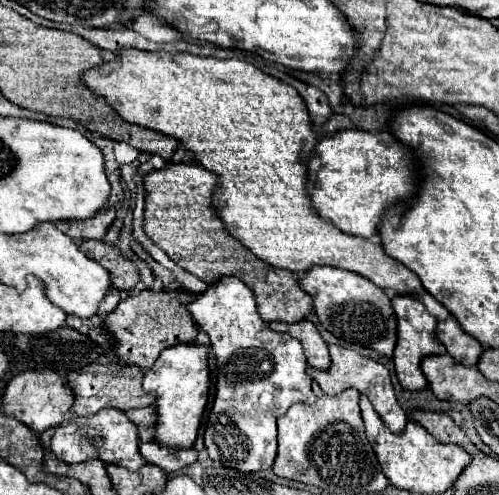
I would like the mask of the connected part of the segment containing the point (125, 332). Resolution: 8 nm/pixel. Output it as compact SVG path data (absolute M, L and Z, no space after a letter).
M183 289L177 291L139 291L137 295L127 295L115 311L111 311L103 327L113 339L111 355L121 365L137 365L141 369L151 369L159 353L167 347L179 345L179 343L191 343L197 337L195 323L191 321L189 313L185 313L185 305L191 301L193 295L189 295Z

